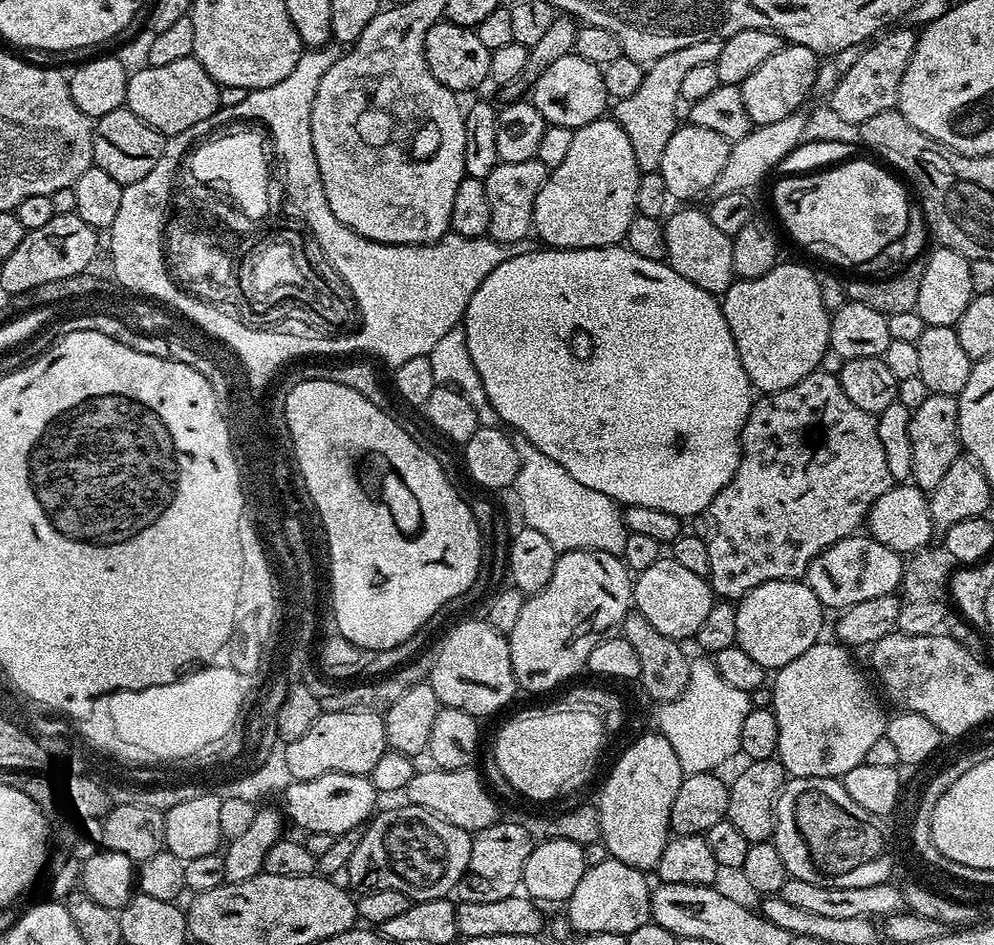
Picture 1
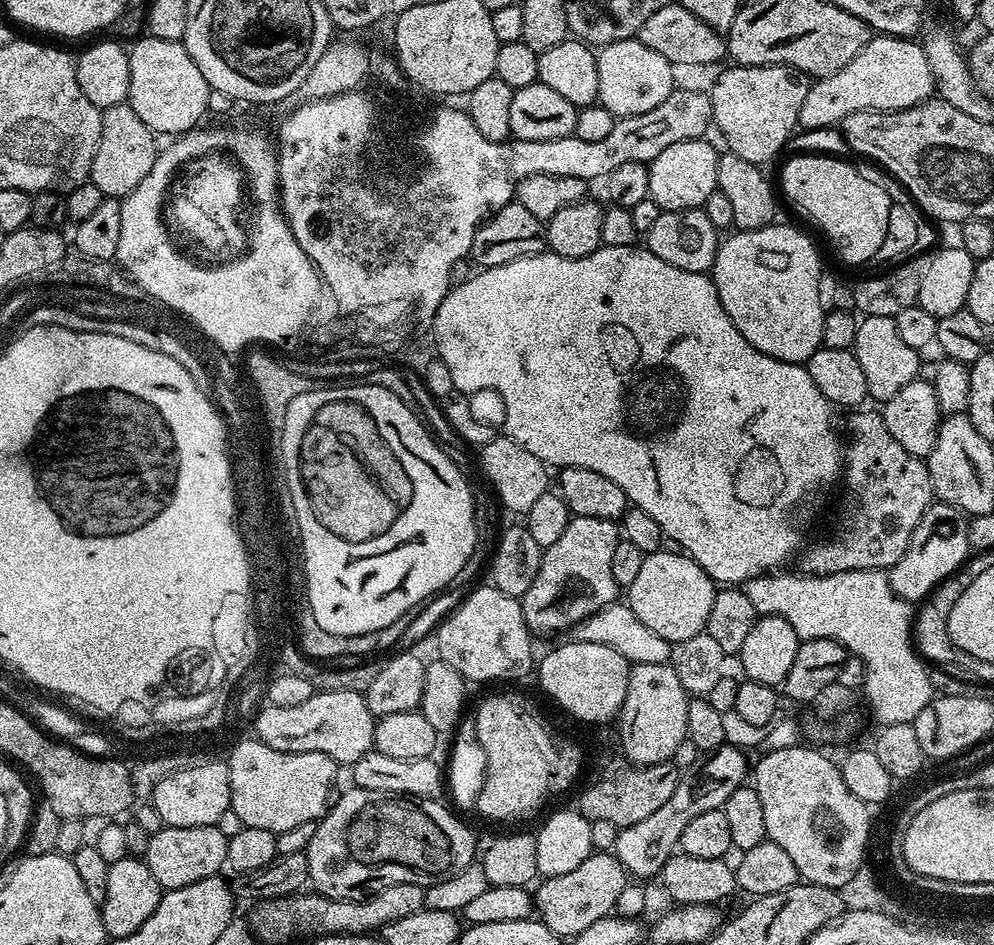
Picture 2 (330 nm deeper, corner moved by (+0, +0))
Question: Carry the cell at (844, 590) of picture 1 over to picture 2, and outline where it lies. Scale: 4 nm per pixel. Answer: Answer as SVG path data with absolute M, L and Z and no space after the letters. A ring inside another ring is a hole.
M934 502L923 512L908 543L906 554L889 569L892 592L909 602L921 601L950 573L967 561L970 554L967 517L948 504Z

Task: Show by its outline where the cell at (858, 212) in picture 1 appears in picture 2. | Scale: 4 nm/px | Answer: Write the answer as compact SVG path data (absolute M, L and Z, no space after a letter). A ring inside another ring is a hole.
M792 154L788 158L780 172L779 191L784 191L828 235L846 263L875 261L890 222L892 200L886 190L871 175L863 176L839 155Z

